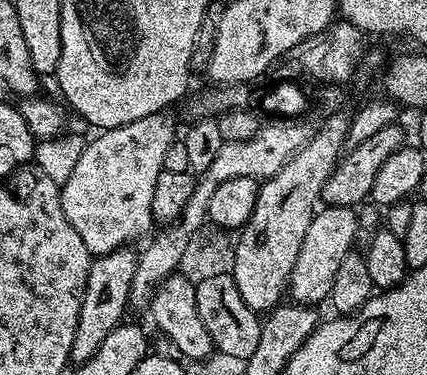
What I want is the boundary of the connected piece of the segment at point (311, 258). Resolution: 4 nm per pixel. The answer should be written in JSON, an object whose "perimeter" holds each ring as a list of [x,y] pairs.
{"perimeter":[[[328,205],[320,208],[309,223],[309,231],[305,231],[305,243],[301,243],[301,255],[297,255],[297,263],[291,272],[289,297],[292,302],[318,306],[318,301],[326,302],[331,295],[333,278],[337,276],[337,267],[341,267],[341,259],[352,252],[355,232],[361,229],[361,222],[356,210],[351,207]]]}

